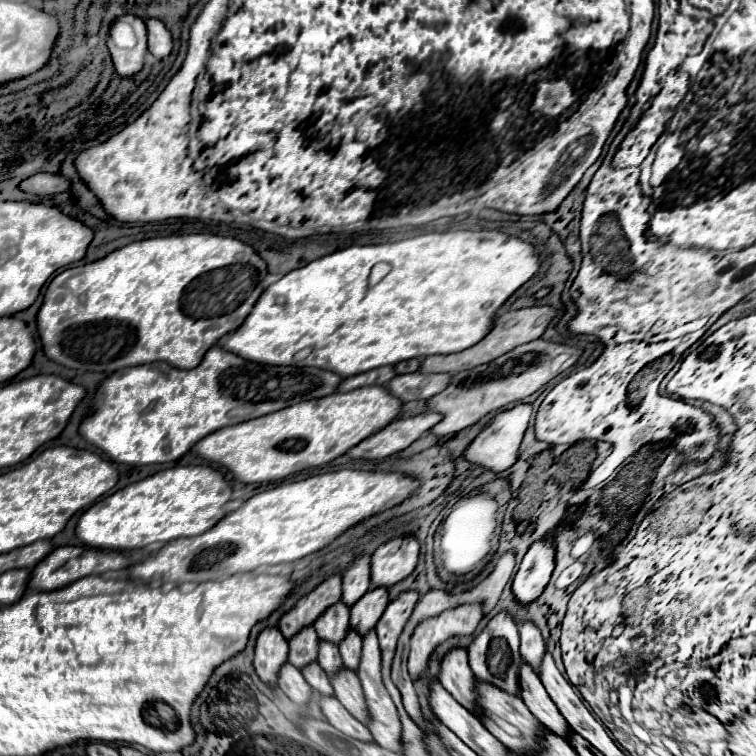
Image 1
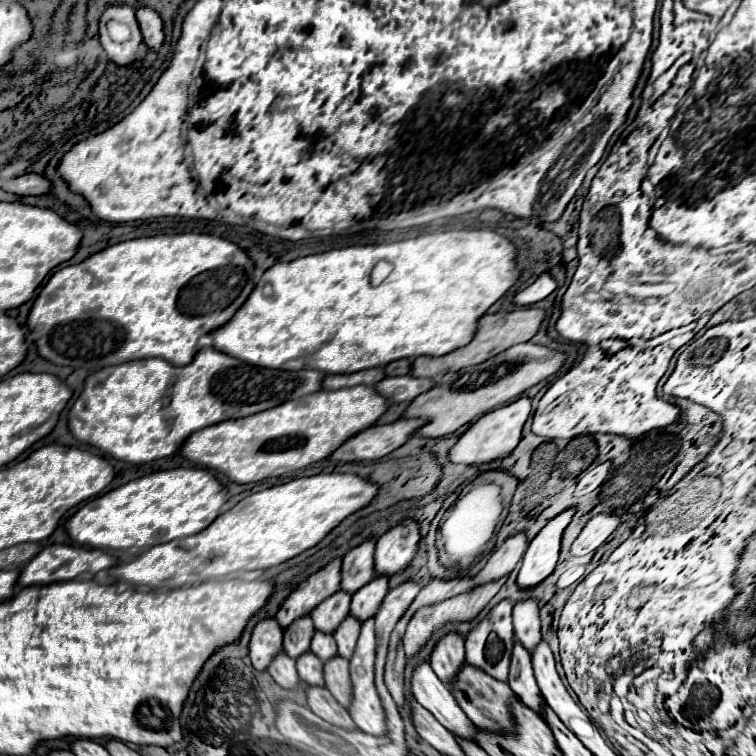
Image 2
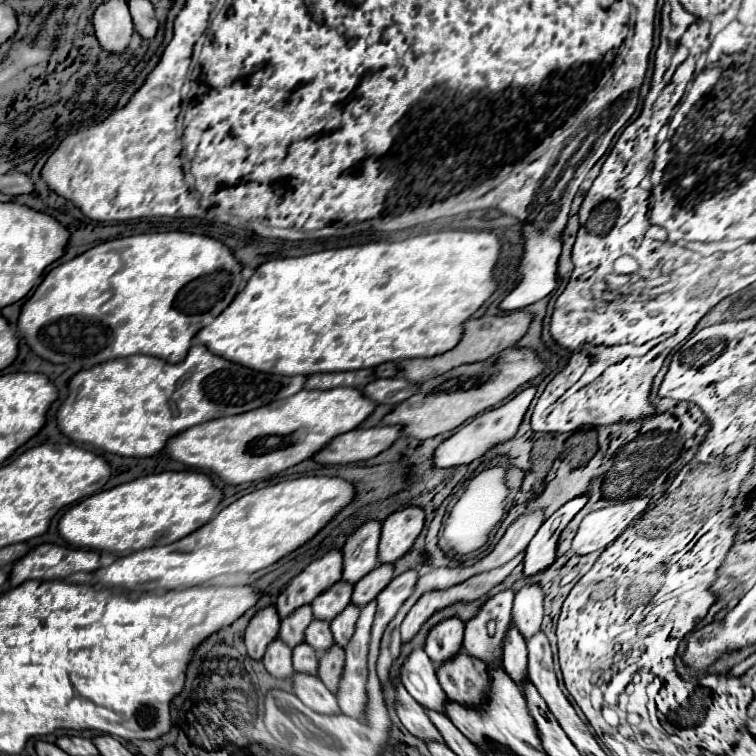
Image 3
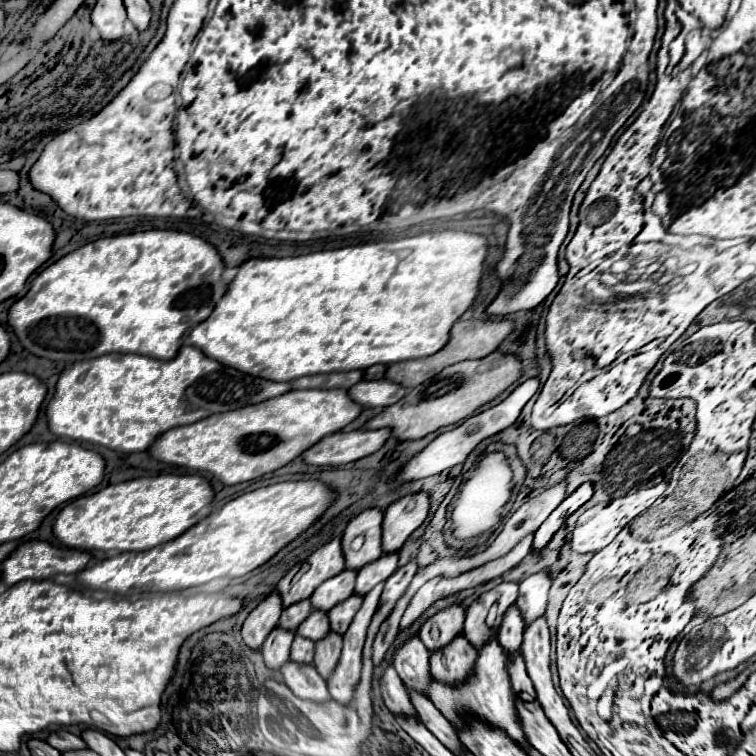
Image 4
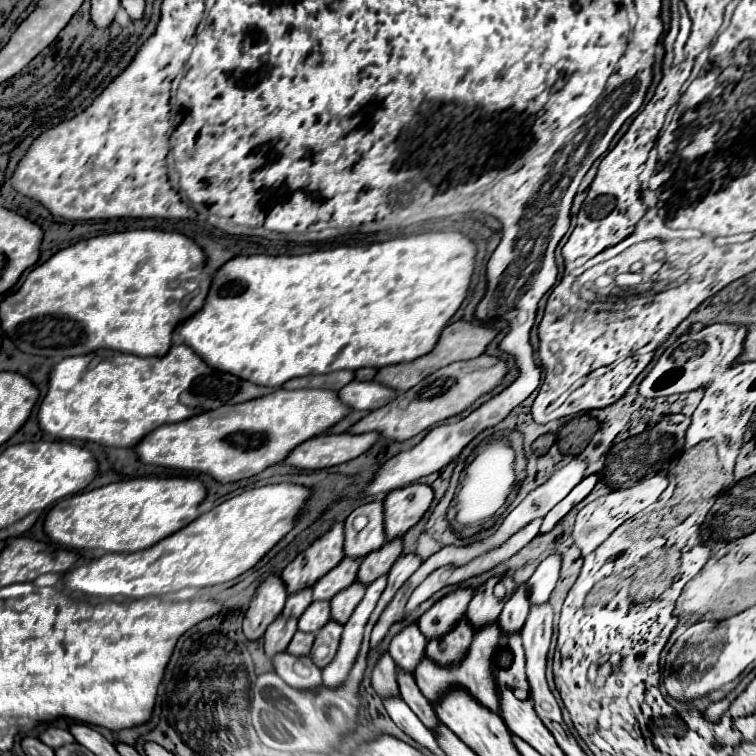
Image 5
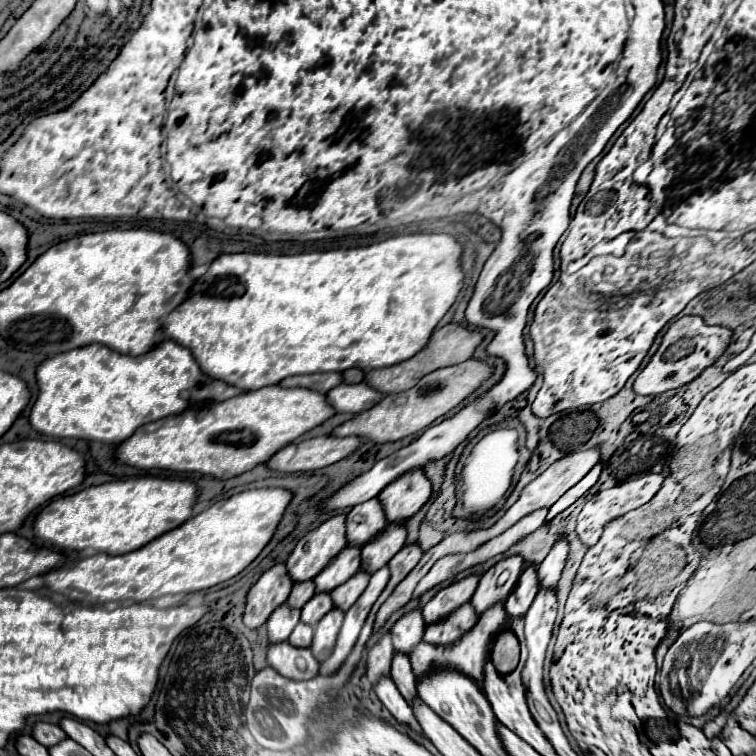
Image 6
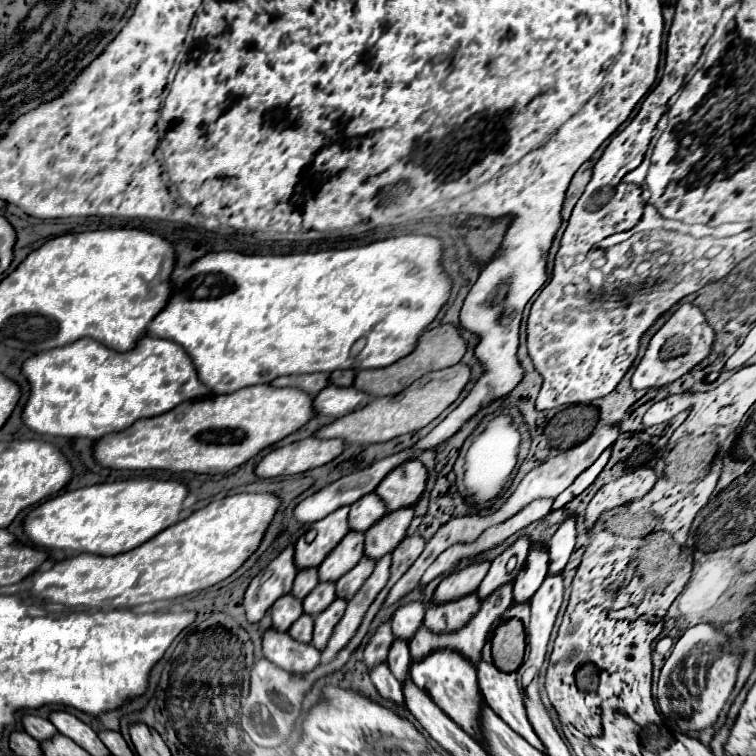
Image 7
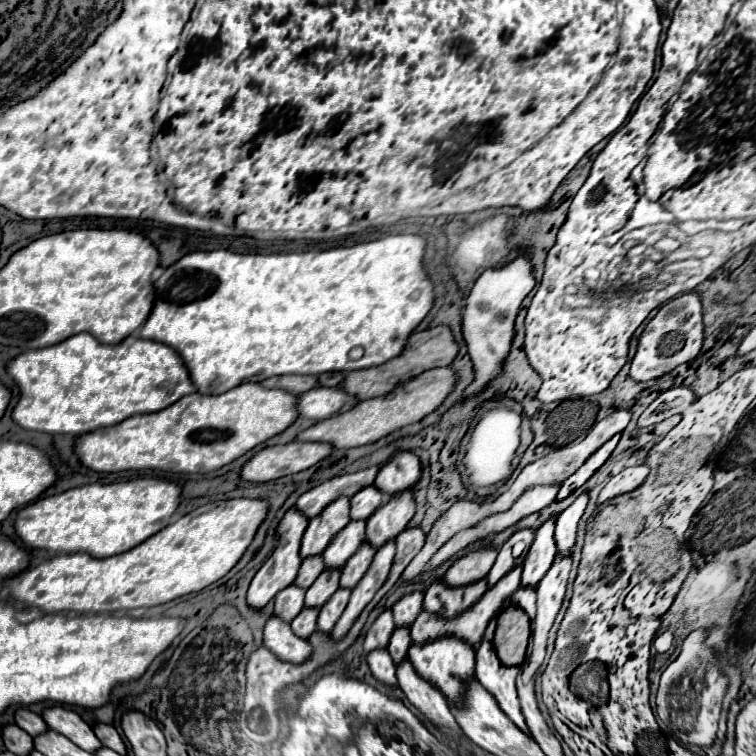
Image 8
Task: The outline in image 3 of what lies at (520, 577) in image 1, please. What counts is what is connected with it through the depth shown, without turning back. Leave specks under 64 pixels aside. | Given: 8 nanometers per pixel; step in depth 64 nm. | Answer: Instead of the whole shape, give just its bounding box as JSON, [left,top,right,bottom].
[524,494,588,576]

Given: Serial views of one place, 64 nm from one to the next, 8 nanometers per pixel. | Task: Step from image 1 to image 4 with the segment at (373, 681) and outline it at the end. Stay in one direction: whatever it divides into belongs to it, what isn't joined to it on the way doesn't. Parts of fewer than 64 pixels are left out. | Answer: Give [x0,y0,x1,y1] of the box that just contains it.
[326,582,384,704]

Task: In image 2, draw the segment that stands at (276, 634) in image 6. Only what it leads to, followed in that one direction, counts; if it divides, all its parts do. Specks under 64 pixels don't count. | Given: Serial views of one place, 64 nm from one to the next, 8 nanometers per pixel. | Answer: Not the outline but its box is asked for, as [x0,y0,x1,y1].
[268,650,298,688]

